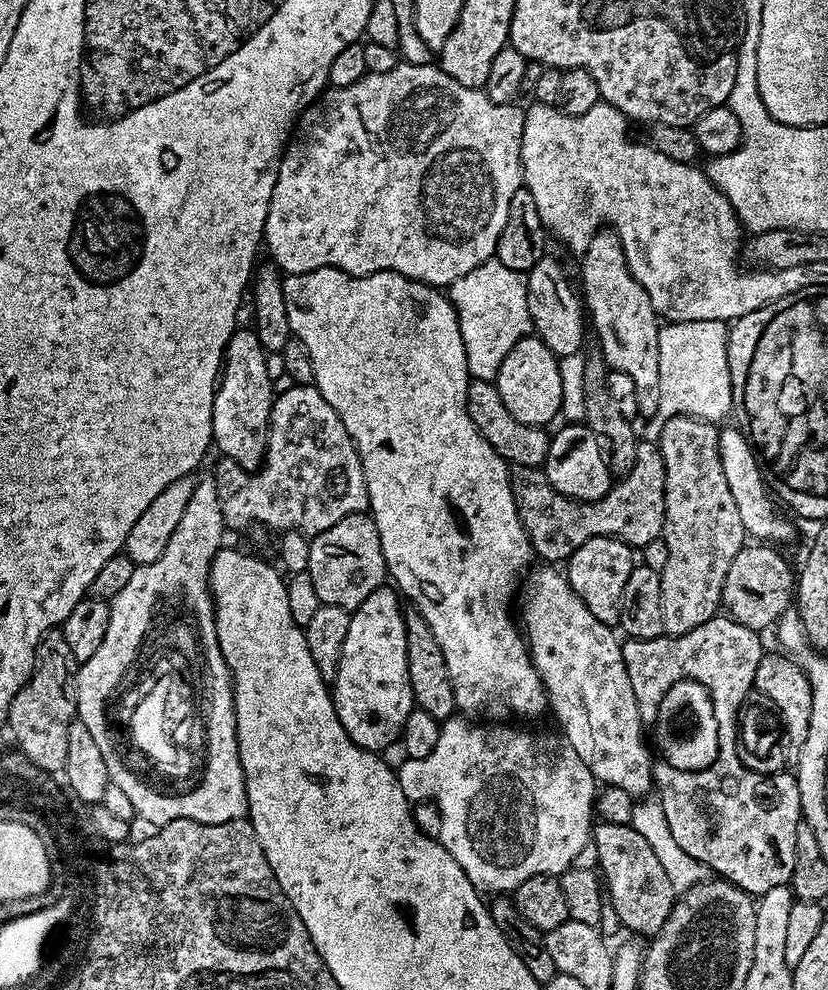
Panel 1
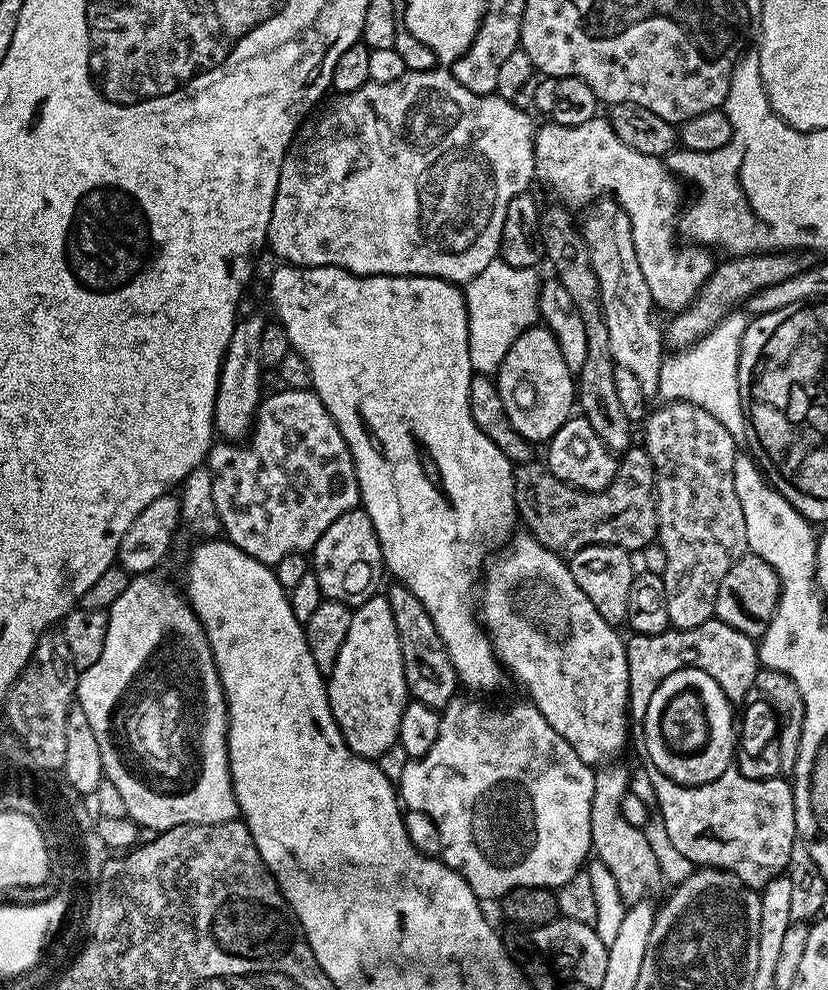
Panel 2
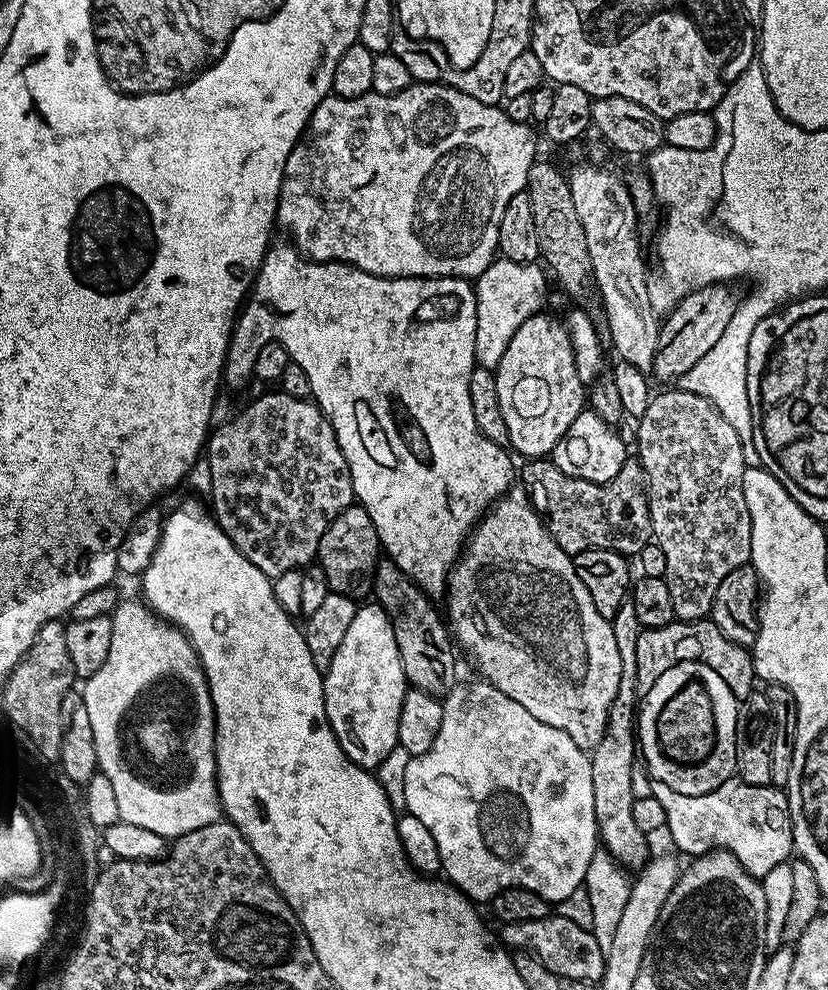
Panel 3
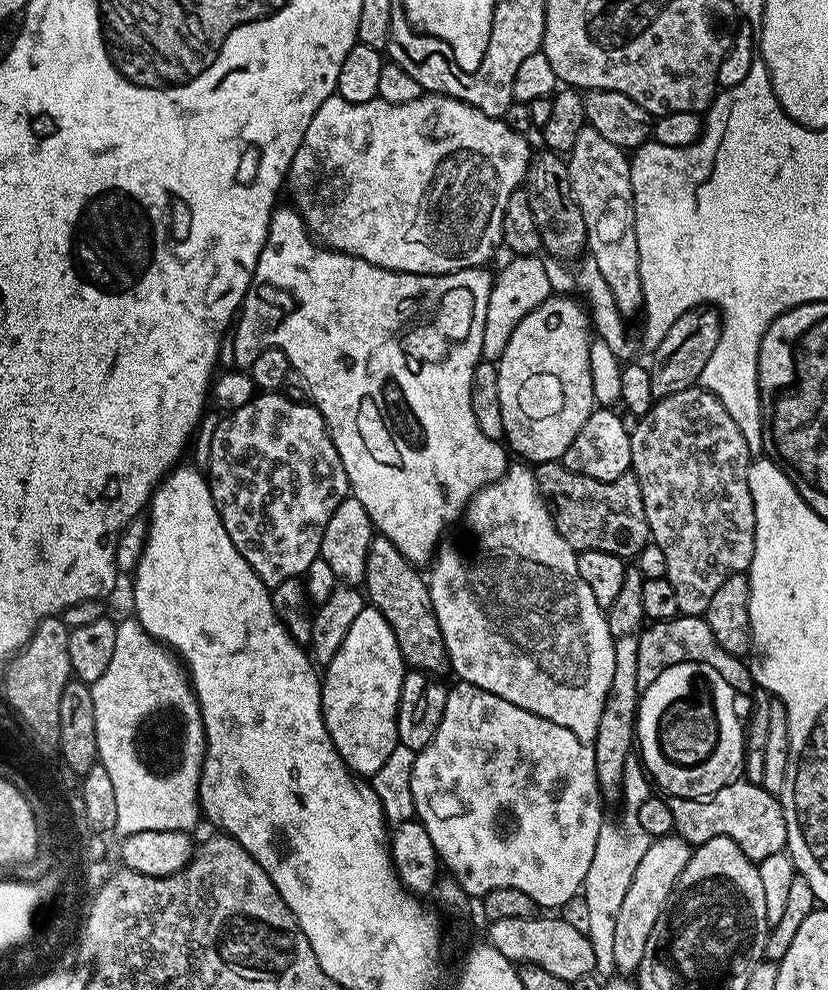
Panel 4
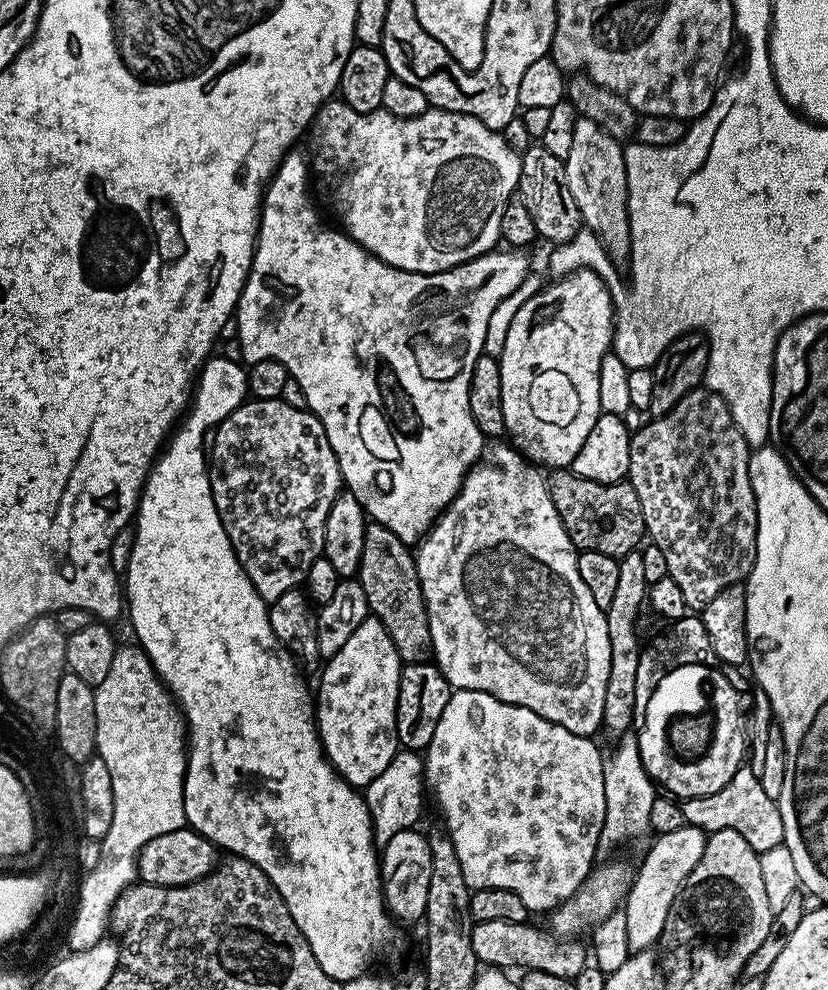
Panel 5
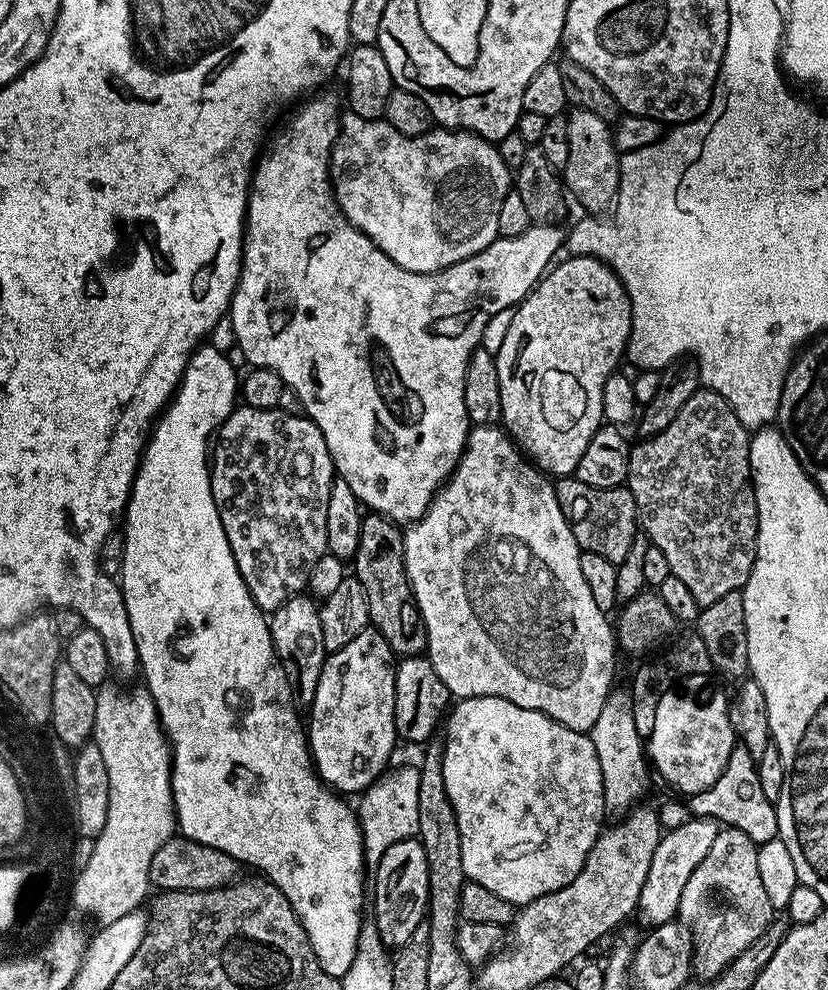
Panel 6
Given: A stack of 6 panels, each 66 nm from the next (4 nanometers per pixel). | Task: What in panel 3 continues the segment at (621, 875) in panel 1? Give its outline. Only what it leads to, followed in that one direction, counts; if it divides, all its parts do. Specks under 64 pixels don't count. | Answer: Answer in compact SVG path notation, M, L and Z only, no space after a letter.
M625 598L620 603L618 614L614 614L611 621L614 642L618 642L618 654L622 658L622 678L618 682L618 694L614 694L614 702L610 702L610 714L606 718L606 734L602 734L602 742L598 742L598 746L590 749L592 757L590 779L594 785L594 818L602 848L621 866L639 870L650 859L650 851L648 852L650 840L642 830L638 830L637 823L634 822L636 796L631 770L638 763L636 655L638 654L638 638L642 629L631 598Z

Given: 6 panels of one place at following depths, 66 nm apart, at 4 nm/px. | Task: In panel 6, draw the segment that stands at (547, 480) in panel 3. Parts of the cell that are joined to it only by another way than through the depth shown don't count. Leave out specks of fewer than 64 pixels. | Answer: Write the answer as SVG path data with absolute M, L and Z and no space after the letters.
M560 478L554 484L558 506L562 506L562 514L578 542L578 546L585 552L602 554L610 563L618 565L626 558L626 550L630 550L630 542L638 534L638 513L636 503L632 497L632 491L626 486L618 488L595 488L586 486L575 478Z

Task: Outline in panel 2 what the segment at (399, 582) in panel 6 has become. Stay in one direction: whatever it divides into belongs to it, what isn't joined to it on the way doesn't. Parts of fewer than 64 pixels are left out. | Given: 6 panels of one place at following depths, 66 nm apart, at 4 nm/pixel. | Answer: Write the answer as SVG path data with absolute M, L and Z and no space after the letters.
M392 582L392 585L386 588L386 595L400 635L408 695L412 700L442 710L458 694L454 662L450 662L450 654L446 654L446 642L442 642L442 634L438 634L438 626L434 626L434 618L426 614L426 606L418 602L418 597L407 586Z

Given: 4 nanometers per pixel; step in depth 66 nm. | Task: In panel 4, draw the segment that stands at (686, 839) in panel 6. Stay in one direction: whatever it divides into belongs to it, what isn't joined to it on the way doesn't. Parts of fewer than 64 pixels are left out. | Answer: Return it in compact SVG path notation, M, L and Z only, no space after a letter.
M675 834L653 839L638 870L634 872L633 881L622 901L618 922L615 925L614 962L620 974L635 973L642 962L642 954L646 954L646 942L650 939L650 930L654 930L654 922L658 922L658 914L668 904L672 892L676 889L682 870L686 870L686 862L690 862L693 845Z

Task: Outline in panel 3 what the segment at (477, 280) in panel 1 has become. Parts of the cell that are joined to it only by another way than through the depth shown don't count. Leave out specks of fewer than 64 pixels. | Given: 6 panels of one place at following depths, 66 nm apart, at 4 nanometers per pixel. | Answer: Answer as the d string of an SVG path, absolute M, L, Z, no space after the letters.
M503 258L494 260L481 276L477 277L476 309L478 327L475 331L475 356L479 367L495 369L500 364L511 338L519 326L543 308L546 296L545 269L539 264L510 262Z

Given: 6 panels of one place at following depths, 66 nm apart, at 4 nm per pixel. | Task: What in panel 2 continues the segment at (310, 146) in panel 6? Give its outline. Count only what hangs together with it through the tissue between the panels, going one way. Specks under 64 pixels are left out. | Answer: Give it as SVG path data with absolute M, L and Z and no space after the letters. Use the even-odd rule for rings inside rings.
M281 263L279 267L273 270L272 281L268 284L268 296L272 299L273 310L276 311L275 319L280 327L286 330L289 345L300 352L302 358L306 358L312 371L312 388L326 406L330 418L334 418L338 430L342 430L342 438L346 438L358 474L362 507L367 512L370 522L374 522L385 569L391 575L393 572L396 575L393 577L407 586L418 597L418 602L426 606L426 614L434 618L434 626L438 626L438 634L442 634L442 642L446 642L446 654L450 654L450 662L454 662L457 681L463 687L465 684L469 688L465 689L472 694L494 691L499 686L500 679L506 676L506 672L498 659L489 633L478 623L473 601L471 604L468 599L471 596L473 599L474 587L482 572L482 561L489 551L487 548L491 544L499 545L505 541L504 532L511 533L517 527L515 524L518 524L518 513L514 498L513 461L508 460L506 454L502 454L502 450L498 450L498 446L494 446L494 442L490 442L490 438L482 434L482 430L478 430L470 414L468 395L474 371L468 345L465 293L450 281L439 280L433 276L355 276L352 272L330 266L301 268L298 264ZM244 320L237 323L224 351L224 365L220 368L220 385L216 391L215 431L220 432L225 441L240 442L251 433L254 427L256 409L262 399L262 365L258 354L258 342L265 321Z

